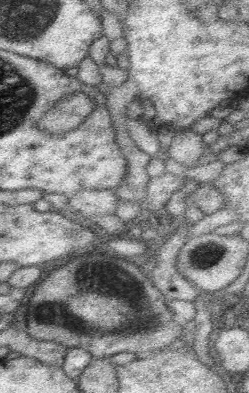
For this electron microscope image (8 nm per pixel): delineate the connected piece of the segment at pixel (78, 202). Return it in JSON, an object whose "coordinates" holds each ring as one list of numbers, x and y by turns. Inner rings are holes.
{"coordinates":[[81,189,67,200,69,207,81,216,93,218,103,214,114,214,118,198,111,189]]}

